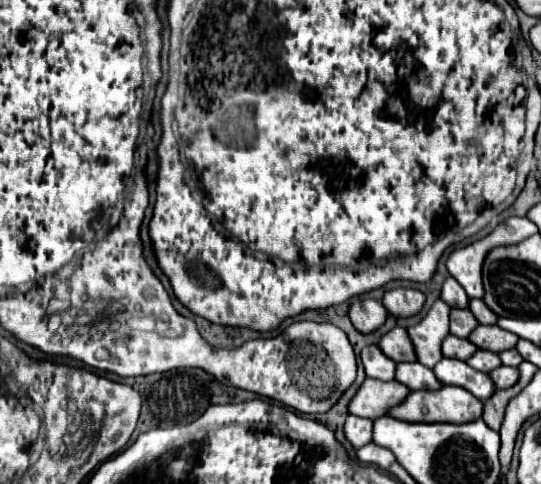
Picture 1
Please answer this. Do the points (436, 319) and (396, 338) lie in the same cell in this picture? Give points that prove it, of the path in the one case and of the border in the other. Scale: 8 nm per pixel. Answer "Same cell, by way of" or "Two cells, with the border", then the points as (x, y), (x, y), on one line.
Two cells, with the border (406, 328), (409, 337), (411, 337), (411, 341), (413, 342), (416, 358), (418, 359), (418, 361)

